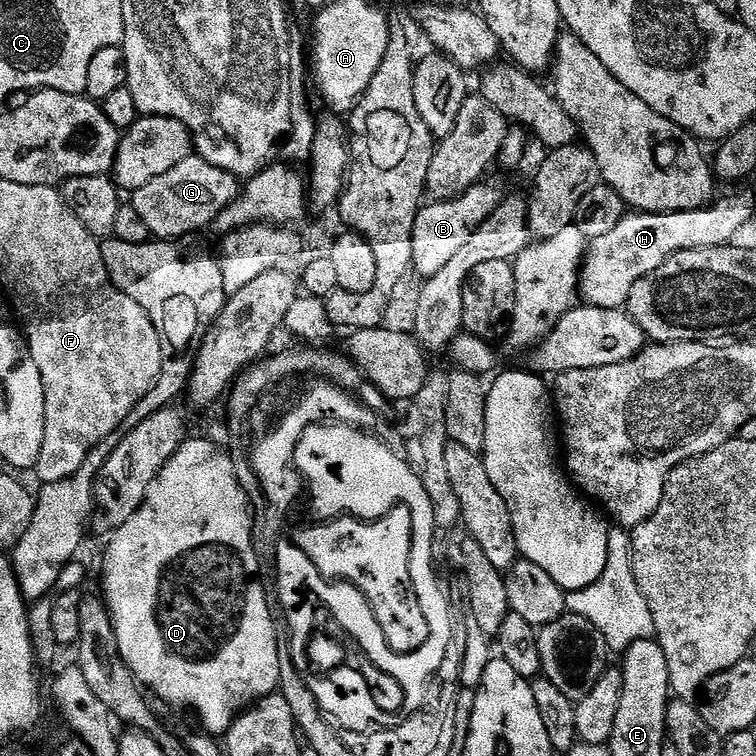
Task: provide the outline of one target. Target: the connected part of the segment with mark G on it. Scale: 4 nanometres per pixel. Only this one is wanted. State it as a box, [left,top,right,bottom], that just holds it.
[130,156,242,241]

